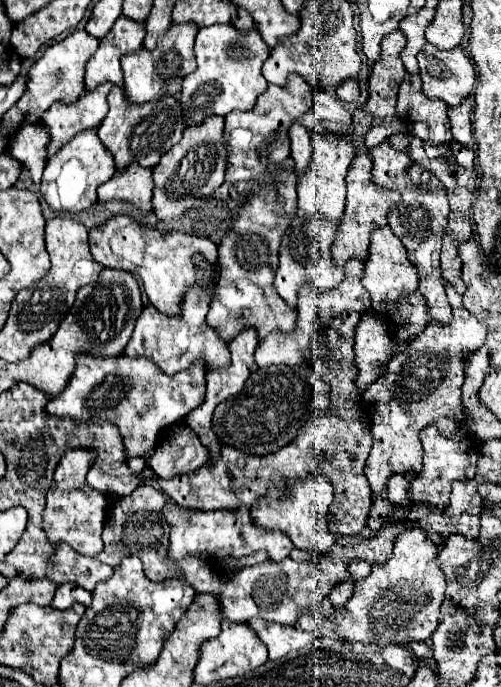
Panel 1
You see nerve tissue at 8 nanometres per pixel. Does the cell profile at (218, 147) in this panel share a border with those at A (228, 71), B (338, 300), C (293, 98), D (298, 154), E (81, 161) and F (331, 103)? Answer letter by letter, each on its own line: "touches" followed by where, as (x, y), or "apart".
A: touches (204, 118)
B: apart
C: touches (226, 148)
D: apart
E: apart
F: apart

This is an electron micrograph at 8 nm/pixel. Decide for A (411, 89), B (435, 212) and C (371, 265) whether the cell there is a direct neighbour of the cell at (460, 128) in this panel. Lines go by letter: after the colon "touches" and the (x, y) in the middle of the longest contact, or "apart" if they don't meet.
A: touches (449, 123)
B: apart
C: apart

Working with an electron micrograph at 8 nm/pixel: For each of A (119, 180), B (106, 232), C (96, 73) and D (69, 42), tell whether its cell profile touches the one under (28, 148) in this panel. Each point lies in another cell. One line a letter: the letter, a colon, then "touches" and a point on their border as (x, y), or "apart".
A: apart
B: apart
C: apart
D: touches (27, 124)

